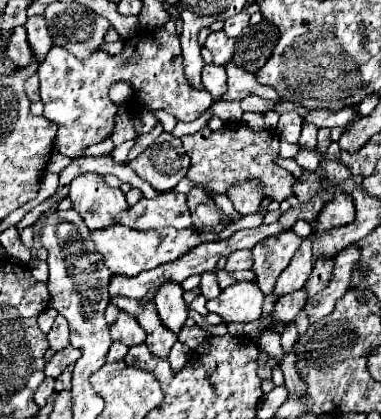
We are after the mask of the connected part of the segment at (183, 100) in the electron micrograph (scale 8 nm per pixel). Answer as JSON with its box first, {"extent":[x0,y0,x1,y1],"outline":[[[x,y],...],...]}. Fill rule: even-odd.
{"extent":[37,21,213,157],"outline":[[[169,21],[143,37],[139,35],[135,41],[125,41],[125,49],[119,55],[95,51],[89,59],[79,61],[63,47],[51,47],[39,65],[37,75],[41,81],[41,101],[45,105],[43,117],[57,123],[57,151],[67,157],[79,157],[85,147],[111,135],[117,105],[109,99],[109,85],[115,81],[133,85],[133,103],[145,103],[149,109],[165,109],[179,121],[195,121],[213,103],[207,89],[195,89],[185,77],[175,21]]]}

